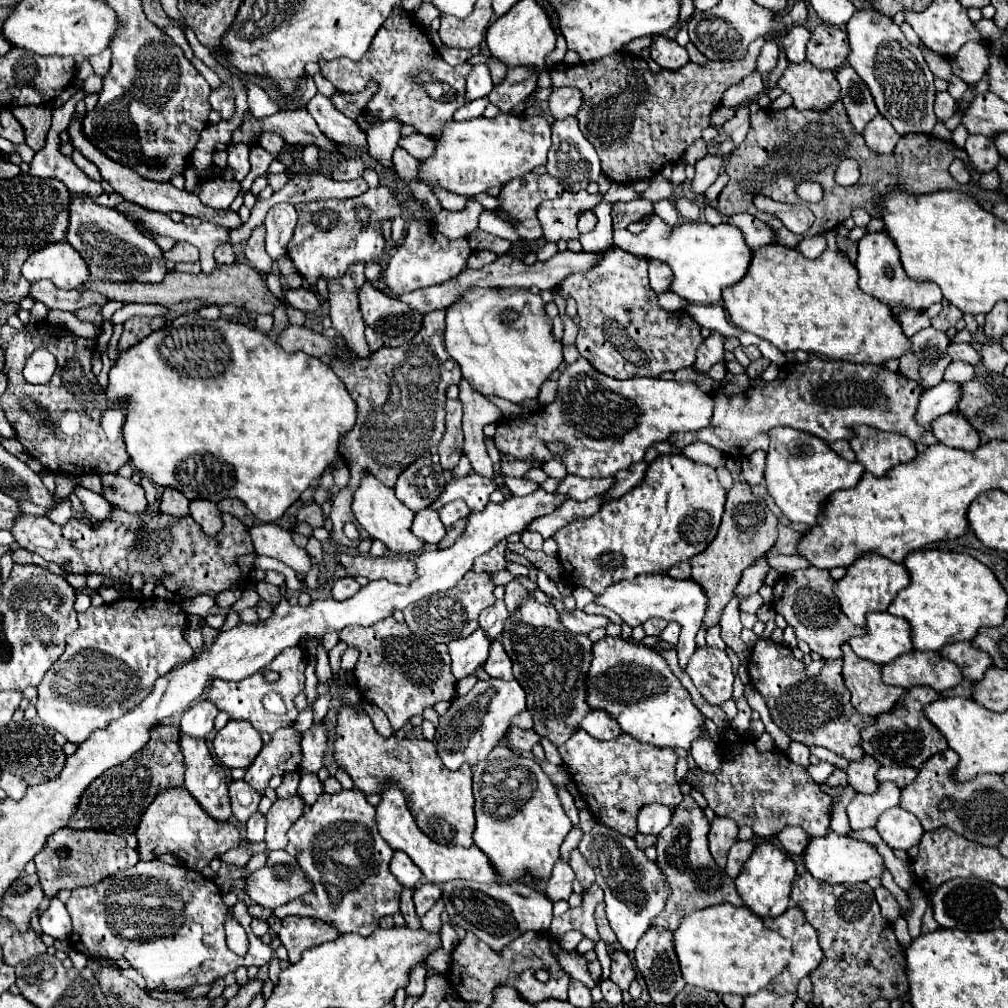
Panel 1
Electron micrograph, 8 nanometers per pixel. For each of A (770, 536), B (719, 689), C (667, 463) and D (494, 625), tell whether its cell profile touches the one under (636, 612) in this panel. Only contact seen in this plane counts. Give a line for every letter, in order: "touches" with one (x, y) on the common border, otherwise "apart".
A: touches (701, 589)
B: touches (690, 657)
C: touches (641, 574)
D: apart

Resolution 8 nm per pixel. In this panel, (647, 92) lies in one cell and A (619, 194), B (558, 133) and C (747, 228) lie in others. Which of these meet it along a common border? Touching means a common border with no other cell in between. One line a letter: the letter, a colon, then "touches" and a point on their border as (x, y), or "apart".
A: touches (622, 183)
B: touches (589, 143)
C: apart

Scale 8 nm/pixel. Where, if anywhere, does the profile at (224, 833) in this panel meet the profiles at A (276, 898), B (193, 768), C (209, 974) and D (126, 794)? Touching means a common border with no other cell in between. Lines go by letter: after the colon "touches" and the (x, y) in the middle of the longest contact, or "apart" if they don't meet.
A: apart
B: touches (203, 808)
C: touches (192, 869)
D: touches (151, 803)

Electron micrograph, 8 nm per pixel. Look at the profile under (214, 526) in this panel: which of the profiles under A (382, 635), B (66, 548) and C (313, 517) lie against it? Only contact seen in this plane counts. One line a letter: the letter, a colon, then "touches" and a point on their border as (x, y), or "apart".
A: apart
B: touches (203, 530)
C: apart

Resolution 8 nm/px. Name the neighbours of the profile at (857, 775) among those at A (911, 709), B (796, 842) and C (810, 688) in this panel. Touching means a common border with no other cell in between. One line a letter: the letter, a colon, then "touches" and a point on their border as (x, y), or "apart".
A: touches (874, 758)
B: apart
C: touches (858, 759)

